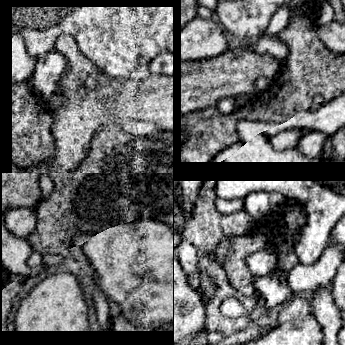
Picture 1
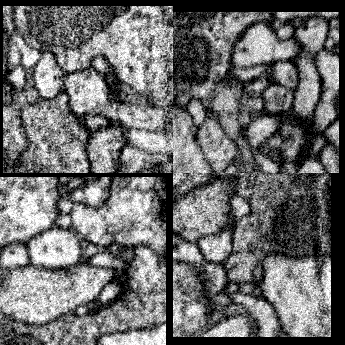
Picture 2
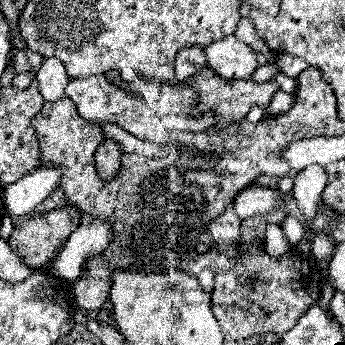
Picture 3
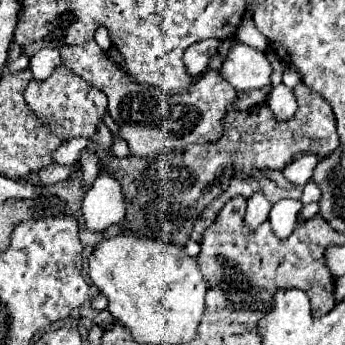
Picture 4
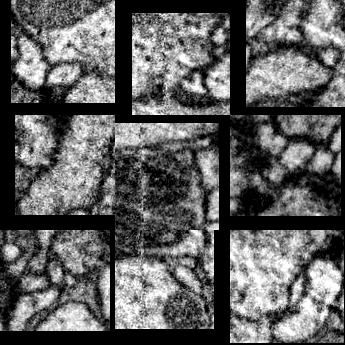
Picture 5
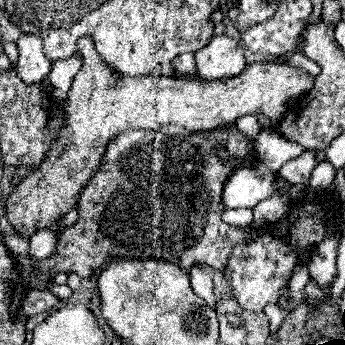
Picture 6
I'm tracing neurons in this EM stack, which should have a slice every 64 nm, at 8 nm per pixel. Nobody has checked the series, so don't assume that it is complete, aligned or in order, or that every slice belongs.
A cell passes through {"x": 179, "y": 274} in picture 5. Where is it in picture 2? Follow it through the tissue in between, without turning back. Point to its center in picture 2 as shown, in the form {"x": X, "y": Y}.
{"x": 198, "y": 113}

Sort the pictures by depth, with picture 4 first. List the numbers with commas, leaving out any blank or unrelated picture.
4, 3, 2, 1, 6, 5

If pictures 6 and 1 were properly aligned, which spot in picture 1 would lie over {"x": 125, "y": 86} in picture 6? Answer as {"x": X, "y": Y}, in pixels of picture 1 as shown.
{"x": 105, "y": 86}

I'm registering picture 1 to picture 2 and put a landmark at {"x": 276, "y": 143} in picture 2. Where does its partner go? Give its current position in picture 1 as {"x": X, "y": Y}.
{"x": 263, "y": 276}

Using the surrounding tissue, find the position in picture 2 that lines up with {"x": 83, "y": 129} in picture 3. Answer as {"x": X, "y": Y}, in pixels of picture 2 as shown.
{"x": 79, "y": 121}

